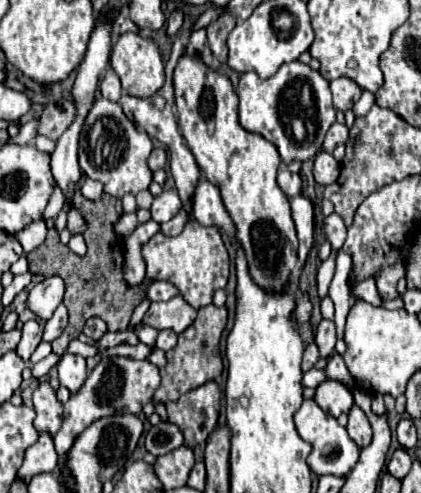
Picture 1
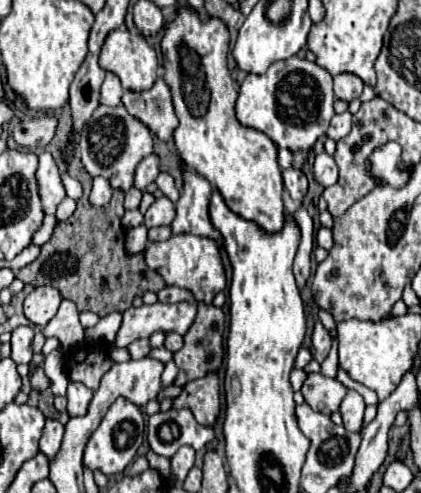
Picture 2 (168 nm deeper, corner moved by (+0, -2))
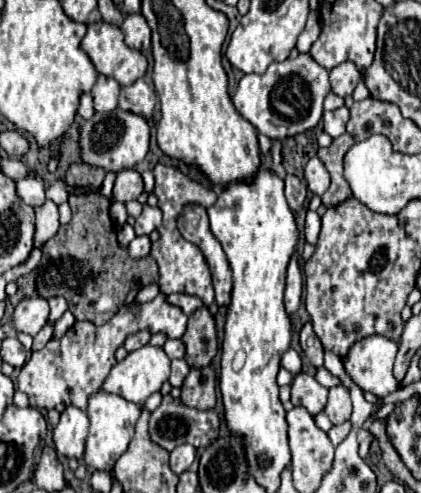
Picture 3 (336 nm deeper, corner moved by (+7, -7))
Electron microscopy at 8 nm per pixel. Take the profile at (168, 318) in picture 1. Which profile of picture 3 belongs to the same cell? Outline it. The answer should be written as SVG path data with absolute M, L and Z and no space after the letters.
M158 294L148 304L122 306L118 314L102 326L94 326L92 322L74 322L74 326L60 340L50 340L40 352L32 352L30 360L24 364L18 376L18 390L28 394L30 406L34 408L50 410L64 402L86 410L88 396L100 390L110 368L114 366L114 352L130 334L150 330L152 334L162 332L168 338L182 338L186 332L186 322L188 316L180 308L168 304L164 294Z

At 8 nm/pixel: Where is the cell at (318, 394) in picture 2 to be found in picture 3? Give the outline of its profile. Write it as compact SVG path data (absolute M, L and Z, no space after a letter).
M304 372L294 376L292 382L292 404L304 406L310 414L318 414L324 410L324 404L328 400L328 388L320 386L314 376L308 376Z

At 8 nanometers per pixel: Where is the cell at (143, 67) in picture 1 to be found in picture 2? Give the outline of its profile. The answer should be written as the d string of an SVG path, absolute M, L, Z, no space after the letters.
M119 27L119 29L113 29L107 37L105 37L105 43L101 47L101 53L99 53L99 65L105 69L105 71L111 71L115 73L123 87L125 89L131 89L131 91L145 91L145 89L151 89L155 79L157 79L157 53L155 49L137 33L131 33L127 31L125 27Z

